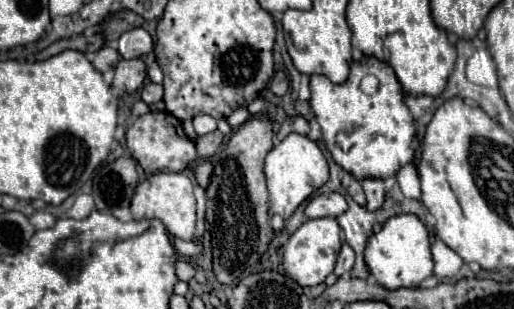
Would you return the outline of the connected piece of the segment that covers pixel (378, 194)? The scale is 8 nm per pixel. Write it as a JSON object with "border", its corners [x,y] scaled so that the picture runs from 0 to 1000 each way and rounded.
{"border":[[[714,573],[702,592],[706,592],[710,638],[714,638],[714,676],[737,676],[741,670],[741,650],[749,638],[745,586],[741,579],[726,579],[726,573]]]}

